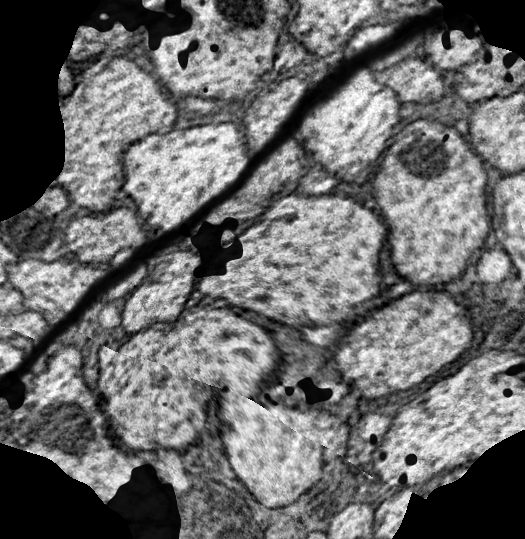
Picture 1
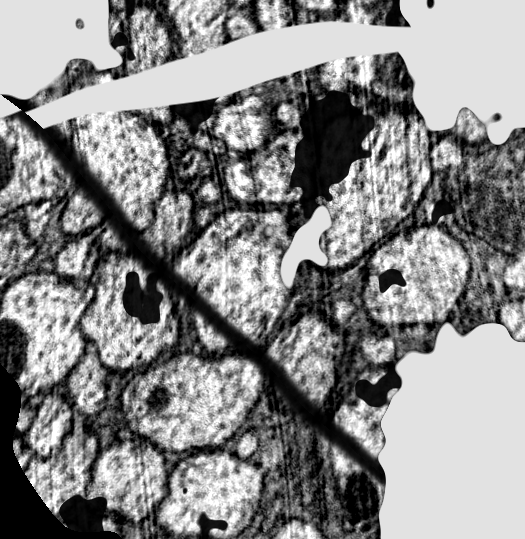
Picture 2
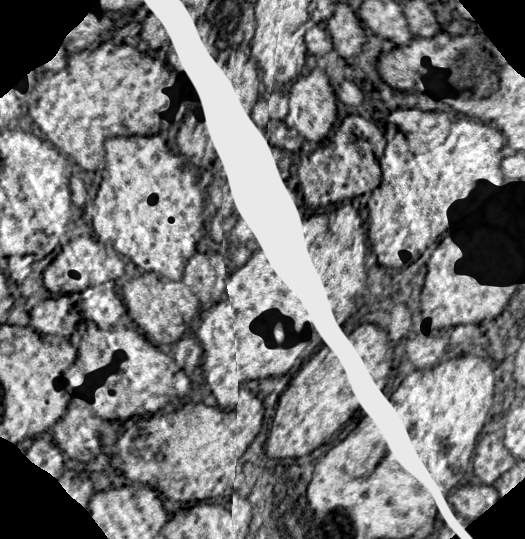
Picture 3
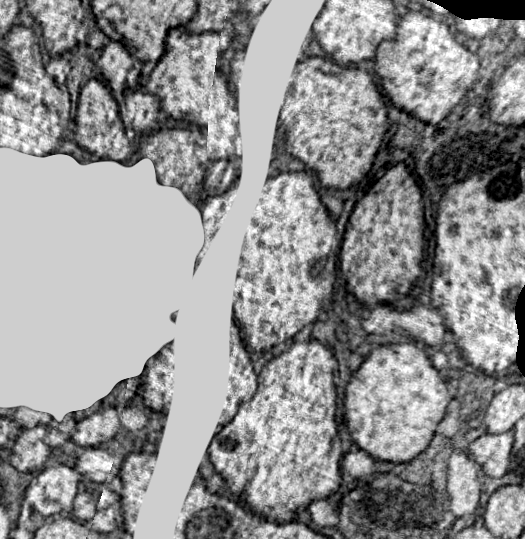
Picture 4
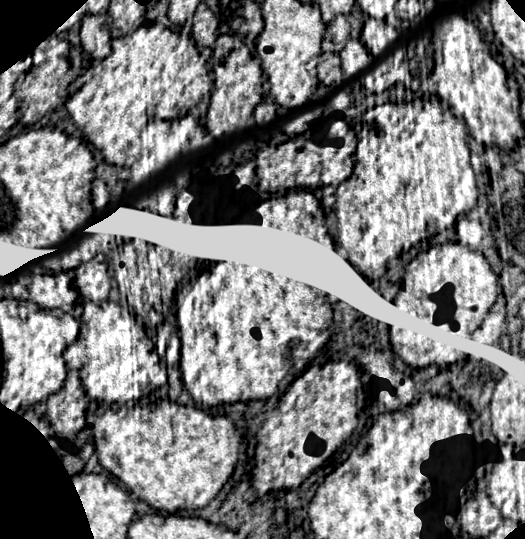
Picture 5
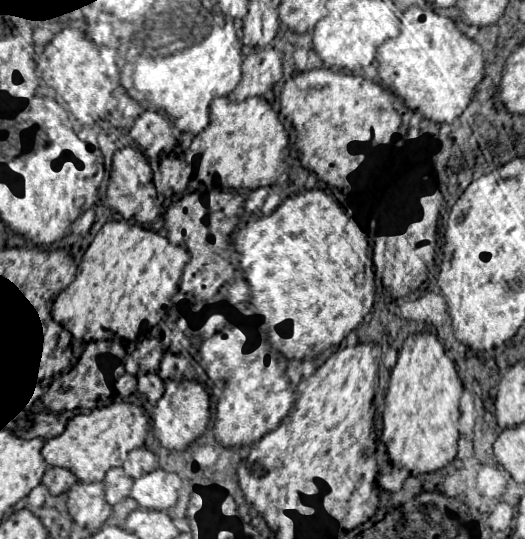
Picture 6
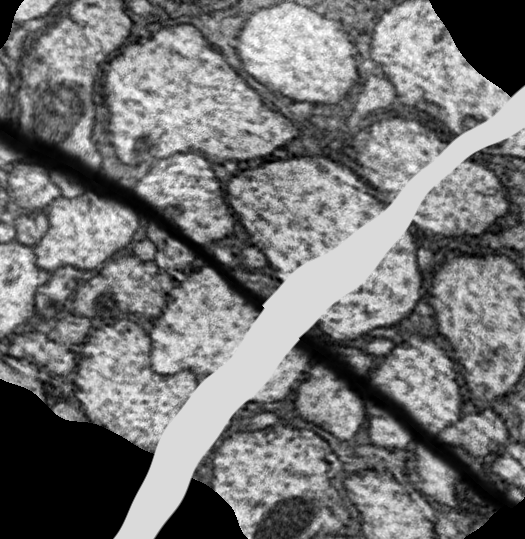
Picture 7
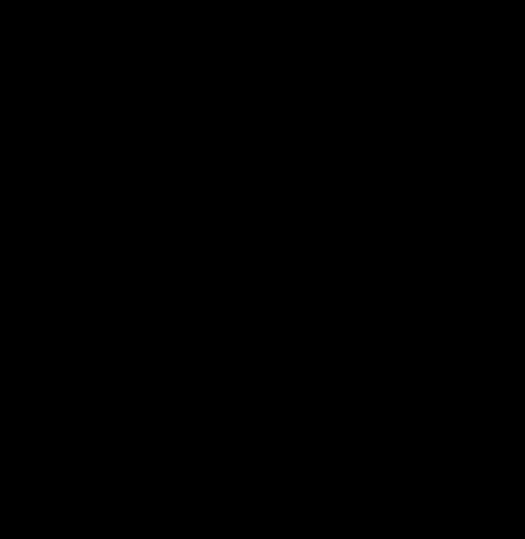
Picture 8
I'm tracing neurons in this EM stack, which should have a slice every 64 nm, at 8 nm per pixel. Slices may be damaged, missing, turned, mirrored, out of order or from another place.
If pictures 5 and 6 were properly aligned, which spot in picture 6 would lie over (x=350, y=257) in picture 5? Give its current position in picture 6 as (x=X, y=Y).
(x=355, y=348)

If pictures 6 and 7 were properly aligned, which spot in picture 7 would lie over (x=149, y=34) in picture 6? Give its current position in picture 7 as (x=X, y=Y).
(x=473, y=502)

